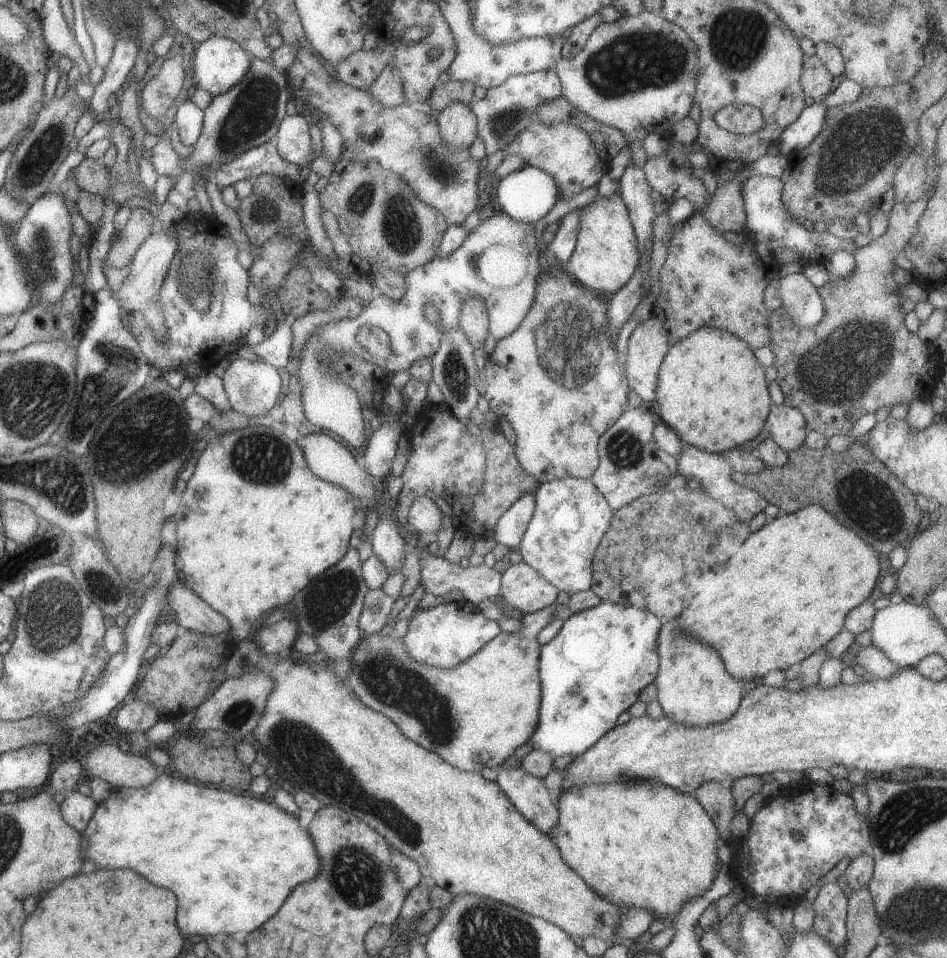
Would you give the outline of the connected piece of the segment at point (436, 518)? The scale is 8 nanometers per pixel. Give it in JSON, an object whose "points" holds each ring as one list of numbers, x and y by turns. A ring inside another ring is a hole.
{"points":[[420,496,413,500,407,512,408,526,418,534,436,532,440,529,441,510,430,499]]}

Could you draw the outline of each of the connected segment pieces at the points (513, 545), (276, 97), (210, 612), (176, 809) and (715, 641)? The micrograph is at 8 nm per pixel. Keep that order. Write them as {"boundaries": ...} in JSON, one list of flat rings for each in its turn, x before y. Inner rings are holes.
{"boundaries":[[[535,491,525,492,497,520,493,529,494,541,509,549,517,549,533,510,535,510]],[[253,58,250,61,247,72,239,78,239,82,235,82,227,92,213,95,209,106,202,110,203,127,188,157,181,158,175,153,171,148,167,132,165,135,158,135,159,141,150,148,152,154,149,158,157,175,170,177,175,186,181,176,187,173,191,176,194,187,199,178,199,170,207,166,201,178,205,185,205,182,211,181,211,175,216,168,223,166,225,162,231,162,233,158,237,158,251,148,267,143,276,135,279,123,285,116,285,104,292,98,291,88,281,69,259,58]],[[183,582,169,586,167,598,168,611,177,614,178,625,187,631,216,635,232,630,224,616,203,602]],[[160,774,157,778,143,788,113,788,109,796,96,804,93,816,89,818,85,830,81,832,83,841,83,860,95,864,95,868,133,868,137,874,147,878,155,886,163,886,171,890,177,896,177,928,181,936,191,939,200,939,205,936,233,935,240,937,259,928,263,922,267,922,275,910,285,902,287,895,301,882,307,882,319,872,319,856,315,854,315,846,311,842,308,831,301,830,299,822,295,816,279,810,277,805,267,798,253,795,244,796,231,794,225,790,217,790,215,787,201,786,199,783,191,783,182,777,174,775]],[[809,504,789,514,778,514,771,522,763,525,760,530,749,533,749,536,740,544,739,552,733,554,733,566,731,566,731,558,727,558,725,564,729,564,729,570,731,568,733,570,731,572,727,568,725,568,725,572,719,570,719,576,715,574,717,580,709,580,707,586,703,586,703,590,697,590,695,592,695,606,687,604,681,610,677,624,679,624,679,628,683,628,684,631,681,631,683,634,693,636,699,642,711,646,719,654,719,658,721,658,721,662,723,662,723,666,725,666,725,670,727,670,727,674,731,675,731,678,748,681,762,679,771,670,785,671,789,667,796,668,807,656,827,644,831,638,837,635,837,632,843,629,842,626,847,613,855,606,863,603,871,594,871,590,877,582,879,570,881,570,879,554,871,546,867,546,867,543,863,542,859,536,855,536,845,526,841,526,826,510,823,510,820,506]]]}

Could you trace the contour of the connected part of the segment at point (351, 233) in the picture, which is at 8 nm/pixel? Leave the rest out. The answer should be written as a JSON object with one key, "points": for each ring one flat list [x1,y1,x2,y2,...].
{"points":[[340,158,334,162,327,184,321,188,318,196,322,210,331,212,337,219,339,230,350,241,360,259,371,262,373,268,378,266,393,270,403,277,415,267,429,262,439,252,439,242,448,227,439,210,415,198,413,190,399,174,381,168,377,161,344,161]]}

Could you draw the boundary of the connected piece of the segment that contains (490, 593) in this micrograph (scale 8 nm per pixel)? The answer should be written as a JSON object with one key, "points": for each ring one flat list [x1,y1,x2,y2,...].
{"points":[[427,546,422,549,419,557,420,580,422,586,433,596,444,596,453,588,460,590,465,601,477,605,485,599,494,599,500,596,500,574,492,568,483,565,469,565,461,567,459,564,451,564,443,556,432,554]]}

